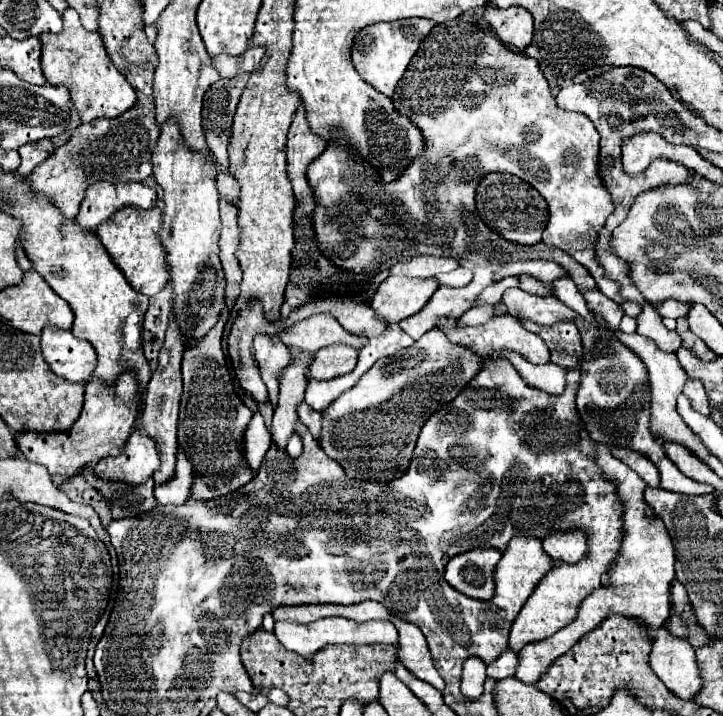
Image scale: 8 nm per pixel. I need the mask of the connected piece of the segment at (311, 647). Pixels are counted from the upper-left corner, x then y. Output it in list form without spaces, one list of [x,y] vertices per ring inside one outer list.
[[[321,618],[311,624],[275,622],[275,636],[287,650],[305,656],[307,660],[311,660],[313,654],[327,644],[353,644],[353,646],[397,644],[397,628],[389,620],[371,620],[371,622],[361,622],[361,624],[353,620],[345,620],[345,618]]]

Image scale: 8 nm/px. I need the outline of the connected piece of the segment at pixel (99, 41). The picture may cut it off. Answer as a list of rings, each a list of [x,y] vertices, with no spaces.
[[[73,8],[63,12],[63,30],[57,34],[41,34],[41,70],[49,84],[63,84],[71,92],[73,108],[79,112],[83,122],[95,118],[117,118],[135,106],[137,96],[125,76],[115,68],[111,58],[105,54],[103,38],[99,32],[89,32],[81,26],[79,14]]]

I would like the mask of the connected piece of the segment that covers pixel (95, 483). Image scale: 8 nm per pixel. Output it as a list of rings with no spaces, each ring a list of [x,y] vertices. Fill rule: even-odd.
[[[83,472],[87,482],[101,494],[111,494],[111,512],[113,518],[129,518],[141,512],[147,512],[157,506],[153,496],[153,480],[147,480],[141,486],[129,486],[125,482],[105,482],[97,480],[93,472]]]

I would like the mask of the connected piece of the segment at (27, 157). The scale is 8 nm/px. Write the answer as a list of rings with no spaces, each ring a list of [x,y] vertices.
[[[51,140],[21,146],[21,148],[19,148],[21,166],[19,166],[17,174],[21,174],[21,176],[29,176],[29,174],[31,174],[39,164],[43,164],[53,152],[55,152],[55,146],[53,146]]]

